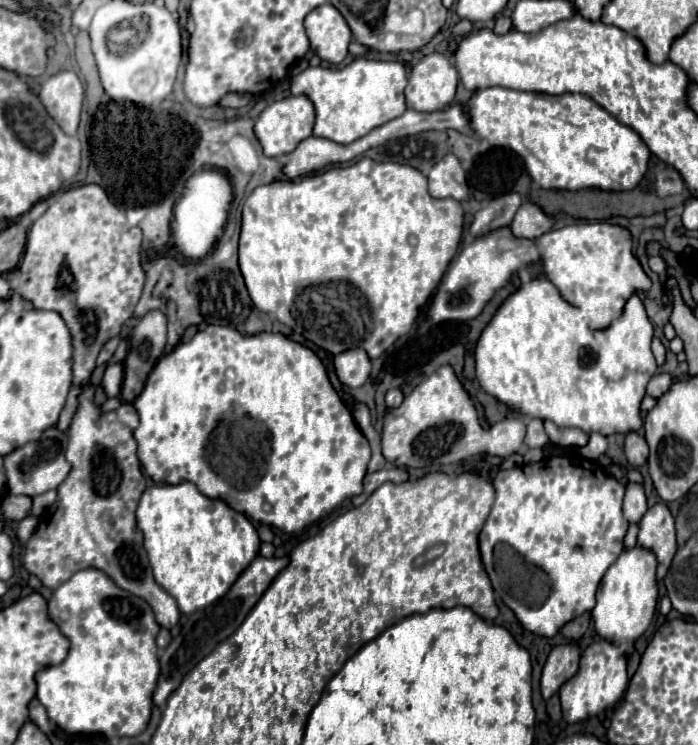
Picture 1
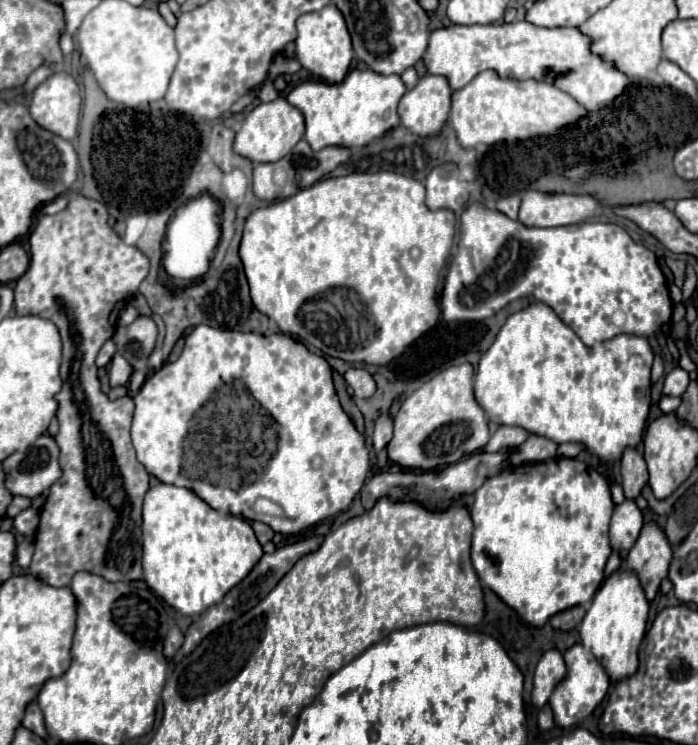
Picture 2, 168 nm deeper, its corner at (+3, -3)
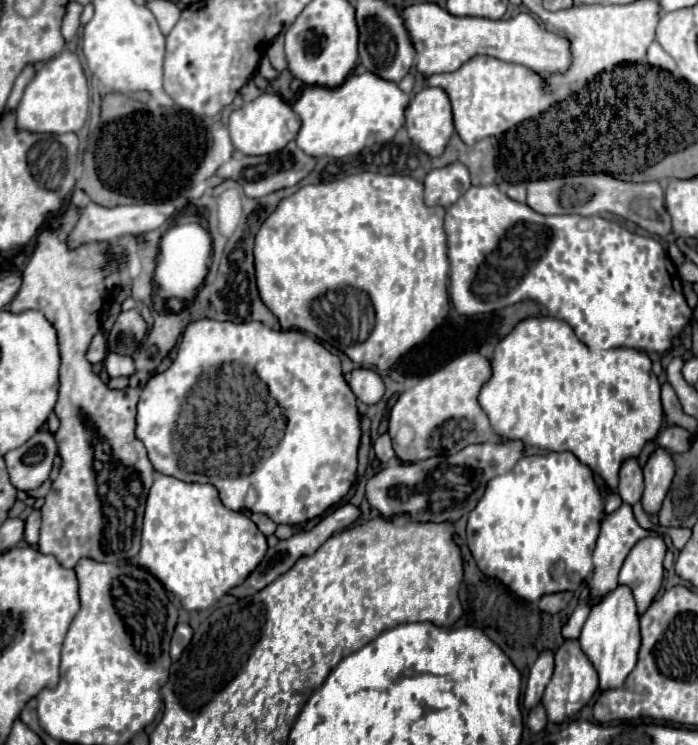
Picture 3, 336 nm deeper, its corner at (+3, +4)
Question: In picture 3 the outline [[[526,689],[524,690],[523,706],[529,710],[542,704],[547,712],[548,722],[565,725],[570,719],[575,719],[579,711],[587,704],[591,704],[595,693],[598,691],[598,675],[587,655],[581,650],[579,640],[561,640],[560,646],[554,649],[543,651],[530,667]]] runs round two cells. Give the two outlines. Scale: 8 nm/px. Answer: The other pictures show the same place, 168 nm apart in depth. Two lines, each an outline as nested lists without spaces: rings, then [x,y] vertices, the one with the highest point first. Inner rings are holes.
[[[561,640],[560,646],[554,649],[554,670],[543,697],[540,701],[547,712],[548,722],[565,725],[570,719],[575,719],[579,711],[587,704],[591,704],[595,693],[598,691],[598,675],[587,655],[581,650],[579,640]]]
[[[548,649],[543,651],[535,660],[535,664],[530,667],[526,689],[524,690],[524,698],[522,699],[523,706],[529,710],[540,704],[543,697],[543,692],[549,684],[549,680],[553,675],[554,670],[554,651]]]

